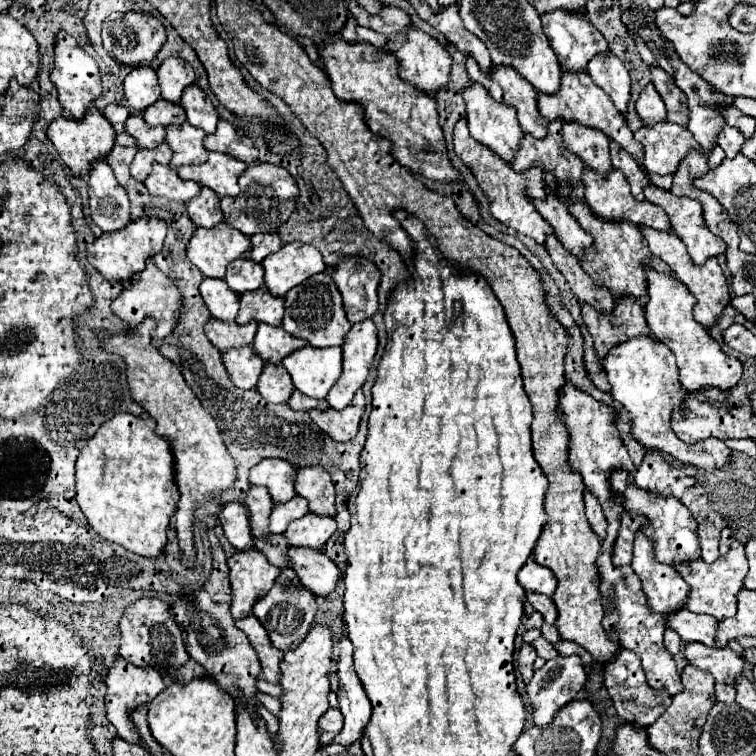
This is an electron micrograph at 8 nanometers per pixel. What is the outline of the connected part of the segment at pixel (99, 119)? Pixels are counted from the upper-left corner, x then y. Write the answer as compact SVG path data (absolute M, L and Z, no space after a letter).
M90 106L86 110L86 114L84 114L82 120L64 118L64 116L54 118L48 124L48 128L46 128L46 136L54 144L54 148L58 150L62 162L72 170L72 174L74 176L82 176L82 174L88 174L90 172L90 164L94 160L108 156L108 152L114 146L114 136L116 134L114 134L112 124L94 106Z

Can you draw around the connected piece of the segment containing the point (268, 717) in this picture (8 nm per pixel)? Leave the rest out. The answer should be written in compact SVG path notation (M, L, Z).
M261 706L258 710L260 716L267 722L267 730L270 732L270 736L275 741L277 738L279 722L271 712L269 712L264 706Z

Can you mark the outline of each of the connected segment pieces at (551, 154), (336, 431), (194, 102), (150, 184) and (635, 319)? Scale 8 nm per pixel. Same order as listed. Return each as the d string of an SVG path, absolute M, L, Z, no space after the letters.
M556 120L556 122L550 122L548 124L548 136L544 140L536 140L532 136L524 136L522 138L522 144L520 144L520 150L516 152L516 160L512 162L512 168L514 172L526 172L534 166L538 166L542 172L552 172L554 174L554 182L556 182L556 196L566 202L566 200L584 200L584 182L582 182L582 170L584 170L584 164L582 160L578 160L578 156L574 156L572 152L568 152L564 148L564 142L562 142L562 122Z
M362 390L356 394L350 406L346 406L342 412L336 410L310 410L310 418L322 428L334 442L346 442L352 440L358 432L358 422L364 412L364 394Z
M188 86L184 90L184 96L180 100L180 106L186 110L188 122L192 126L202 128L206 134L214 134L216 132L216 124L218 124L218 112L212 106L212 102L208 100L208 96L196 86Z
M152 164L152 172L144 180L144 184L152 196L166 196L180 202L188 202L200 192L200 186L196 182L182 180L176 170L162 164Z
M632 296L620 298L616 302L614 314L610 316L596 312L588 304L582 304L582 318L594 340L594 350L600 364L608 356L610 348L614 348L614 344L622 344L622 340L628 340L630 336L650 336L644 310Z

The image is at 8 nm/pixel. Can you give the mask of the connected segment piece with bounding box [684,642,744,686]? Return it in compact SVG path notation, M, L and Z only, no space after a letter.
M692 642L686 646L684 656L690 664L708 670L716 682L726 682L726 684L734 684L734 678L738 674L742 674L742 666L744 666L744 658L734 652L732 648L710 648L698 642Z

